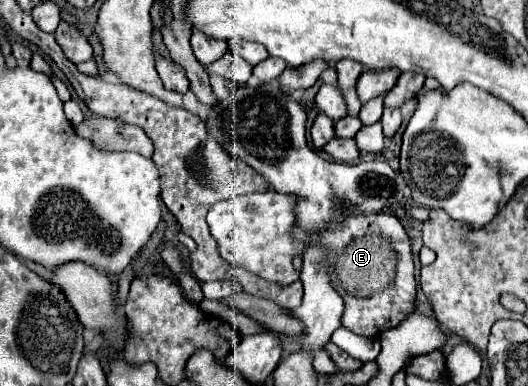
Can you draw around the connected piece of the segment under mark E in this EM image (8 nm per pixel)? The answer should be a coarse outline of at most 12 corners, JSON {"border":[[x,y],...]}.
{"border":[[386,213],[324,235],[346,329],[414,311],[410,239]]}

